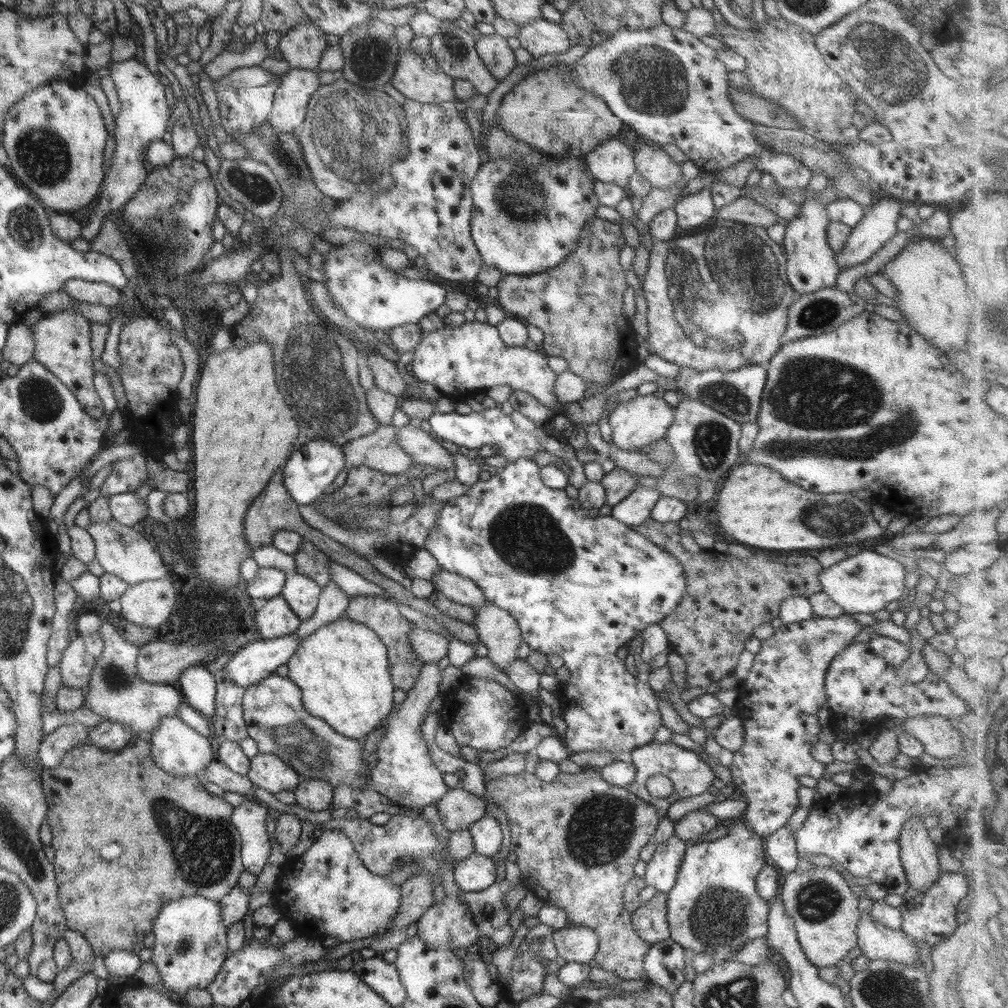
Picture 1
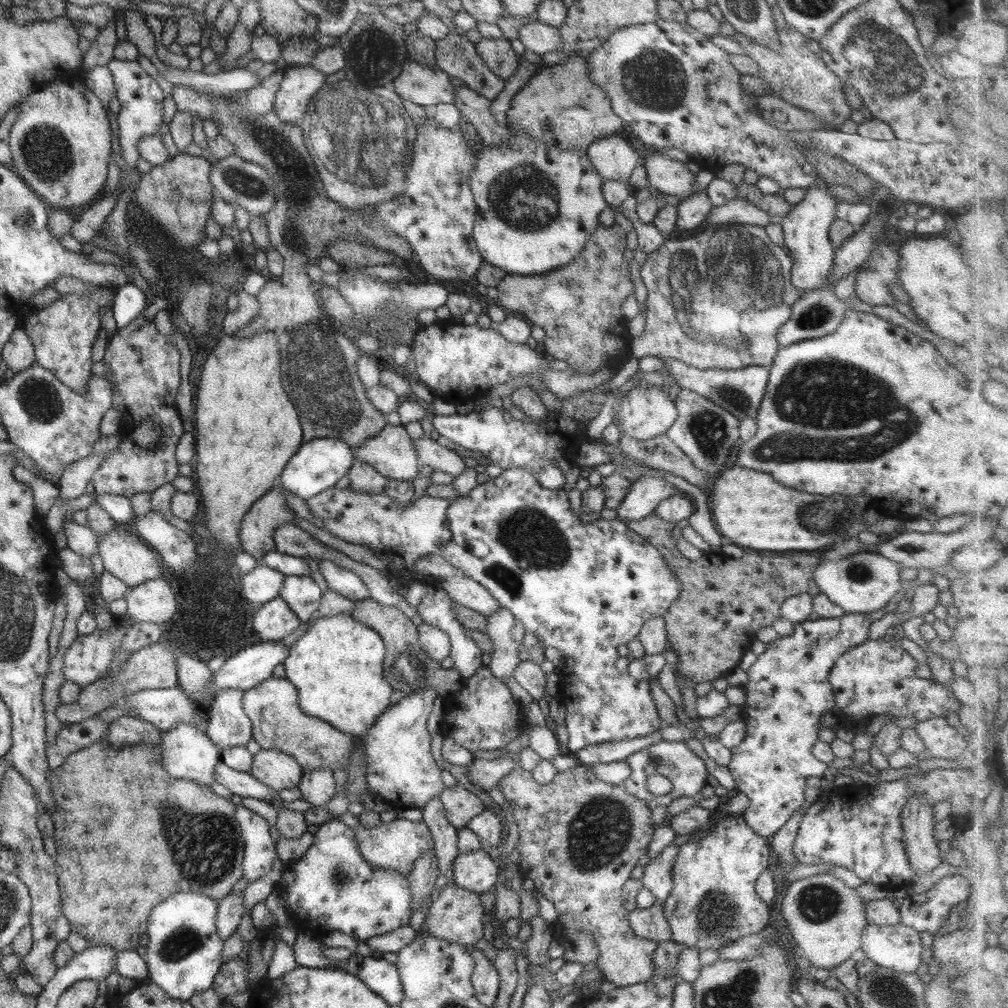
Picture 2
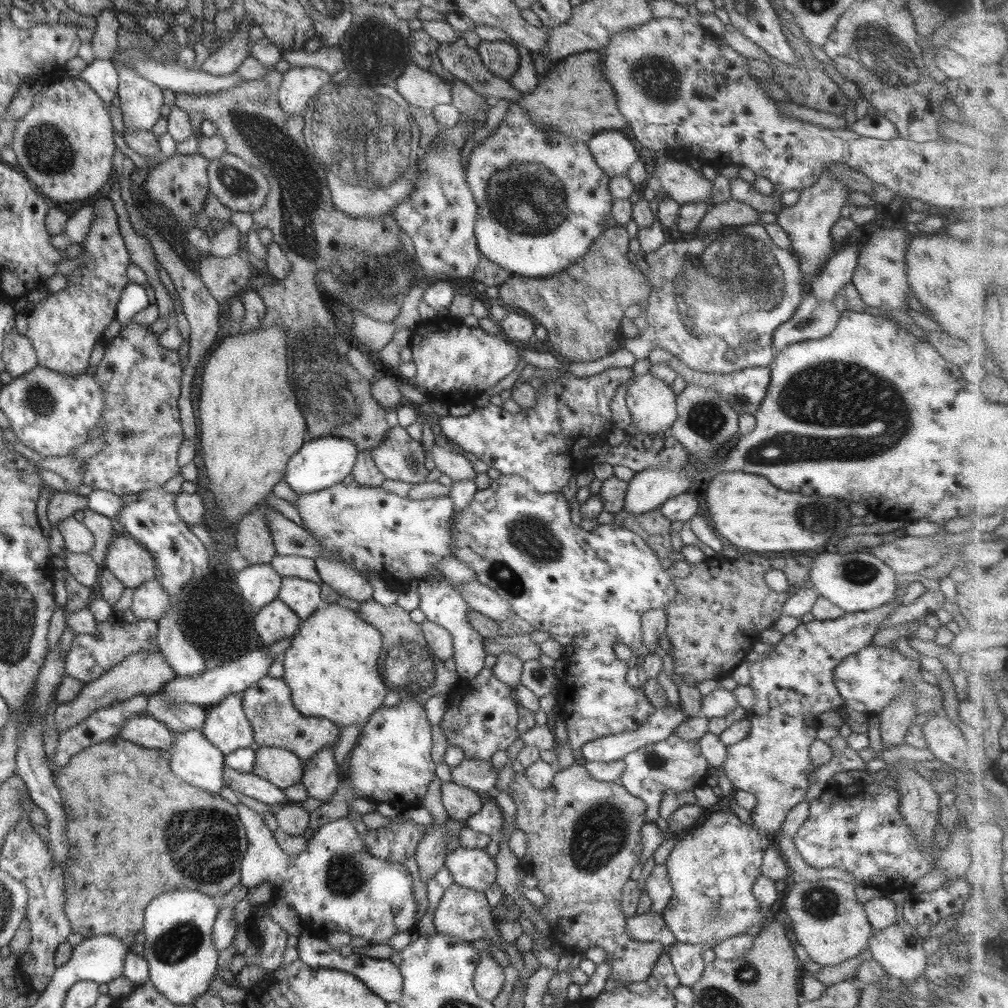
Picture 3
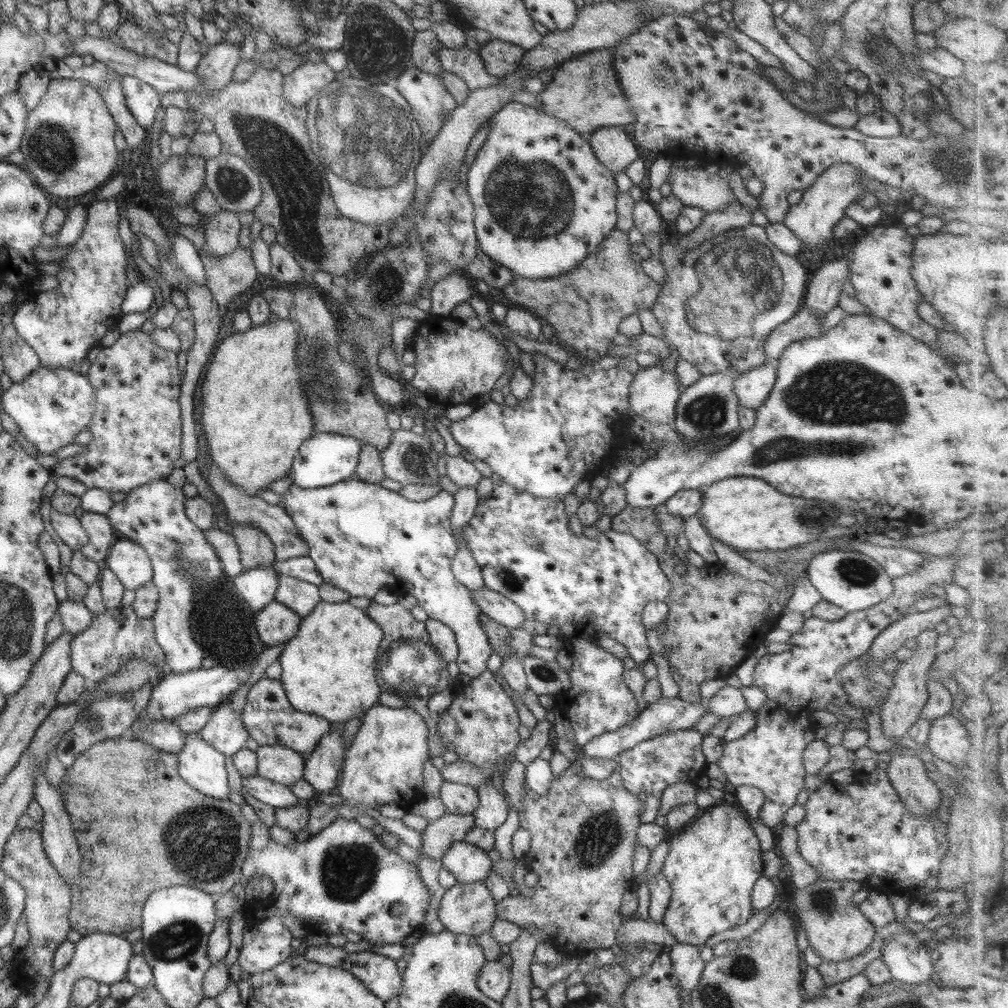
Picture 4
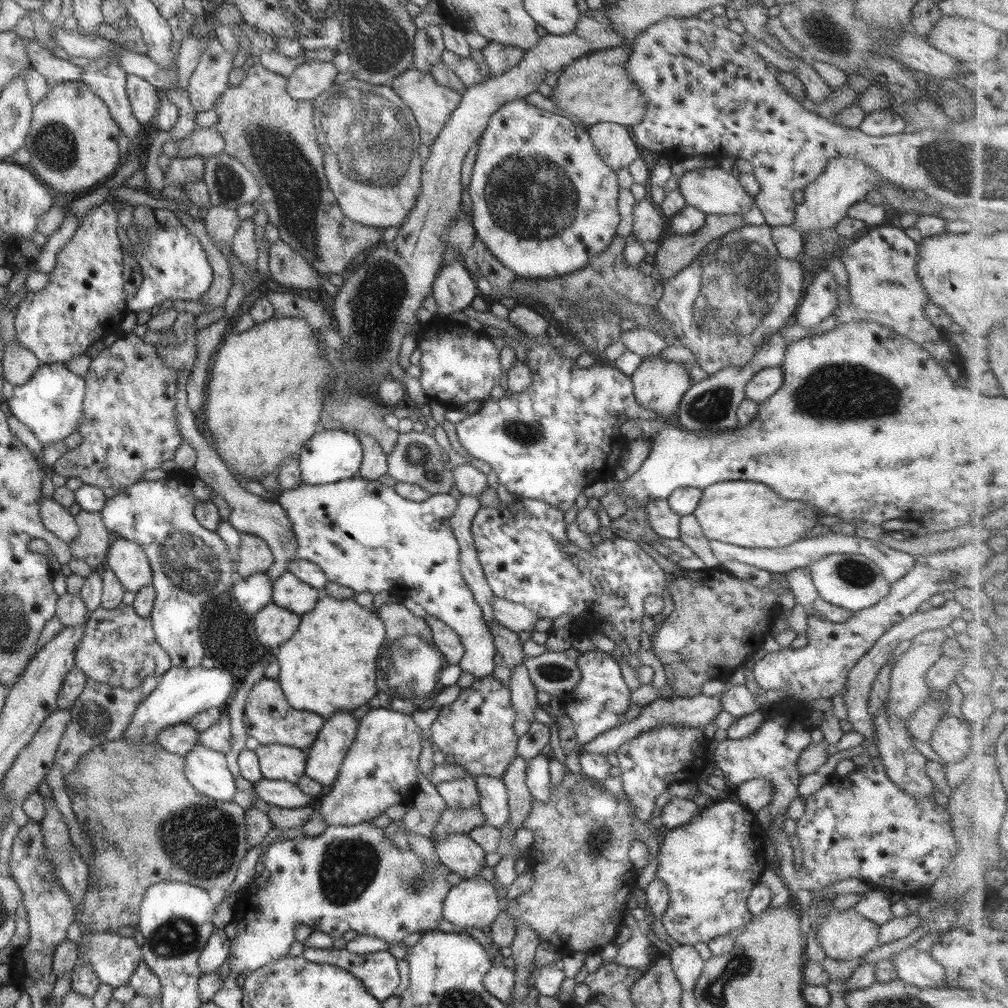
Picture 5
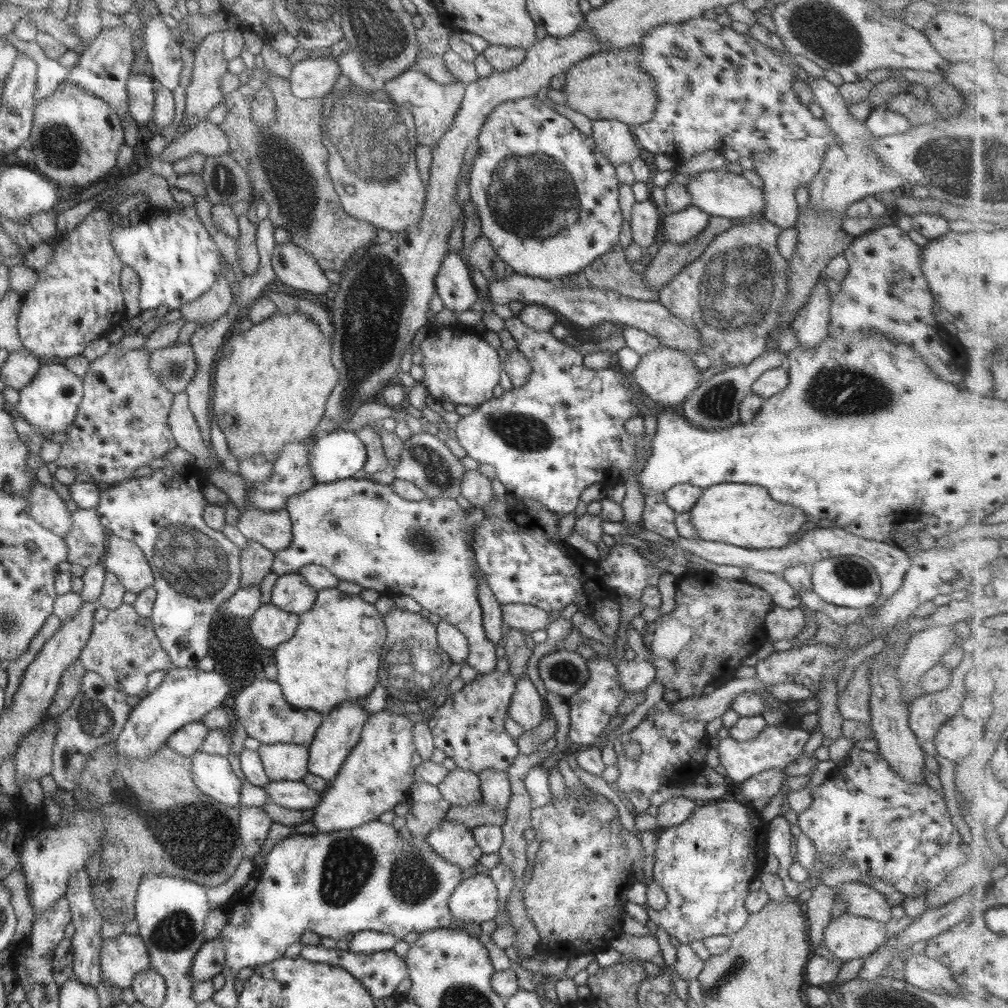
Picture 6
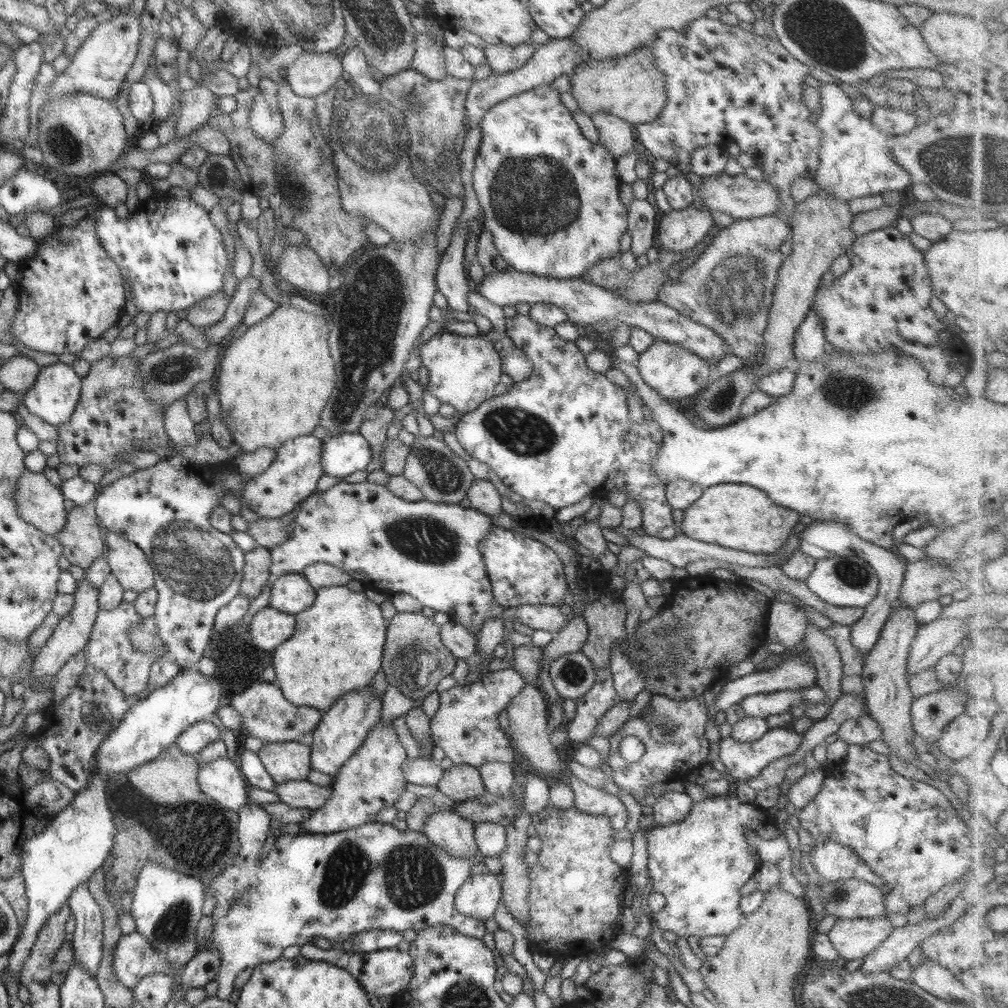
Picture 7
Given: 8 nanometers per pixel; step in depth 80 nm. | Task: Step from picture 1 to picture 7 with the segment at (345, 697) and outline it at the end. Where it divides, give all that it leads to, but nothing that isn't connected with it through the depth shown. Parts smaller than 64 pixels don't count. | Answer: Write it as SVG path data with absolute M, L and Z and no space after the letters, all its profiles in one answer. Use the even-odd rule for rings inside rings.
M347 585L317 590L314 605L295 616L294 634L273 650L276 684L284 698L294 706L309 706L324 712L343 694L362 690L373 682L380 670L389 621L382 617L381 607L364 592L352 592Z

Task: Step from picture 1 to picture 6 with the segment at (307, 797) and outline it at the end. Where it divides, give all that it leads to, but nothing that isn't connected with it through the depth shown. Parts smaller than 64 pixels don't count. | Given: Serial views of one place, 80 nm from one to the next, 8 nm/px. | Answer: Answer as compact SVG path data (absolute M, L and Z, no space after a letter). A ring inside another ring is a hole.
M347 700L334 707L332 712L324 714L323 723L318 727L312 742L307 747L309 750L307 762L309 773L320 776L328 782L331 781L339 773L342 763L360 740L363 724L371 714L364 711L357 700Z

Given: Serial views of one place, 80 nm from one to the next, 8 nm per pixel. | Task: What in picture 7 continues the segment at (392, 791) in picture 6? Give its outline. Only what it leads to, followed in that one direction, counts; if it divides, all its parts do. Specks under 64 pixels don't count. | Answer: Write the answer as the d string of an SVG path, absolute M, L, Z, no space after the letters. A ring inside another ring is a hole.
M380 719L377 725L370 729L368 736L364 739L363 745L347 760L334 776L331 782L331 793L326 802L318 811L312 811L311 816L300 824L304 834L333 834L343 832L354 827L362 826L376 821L376 816L384 808L394 807L394 803L402 796L402 792L409 786L404 776L402 767L407 760L406 750L402 747L398 735L390 723Z

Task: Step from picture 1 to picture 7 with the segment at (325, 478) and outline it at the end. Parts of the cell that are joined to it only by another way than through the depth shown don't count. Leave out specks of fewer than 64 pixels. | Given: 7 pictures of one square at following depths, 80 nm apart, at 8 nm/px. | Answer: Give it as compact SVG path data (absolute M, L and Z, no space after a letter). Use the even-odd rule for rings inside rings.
M358 432L326 436L322 445L322 471L332 478L366 471L372 462L369 442Z

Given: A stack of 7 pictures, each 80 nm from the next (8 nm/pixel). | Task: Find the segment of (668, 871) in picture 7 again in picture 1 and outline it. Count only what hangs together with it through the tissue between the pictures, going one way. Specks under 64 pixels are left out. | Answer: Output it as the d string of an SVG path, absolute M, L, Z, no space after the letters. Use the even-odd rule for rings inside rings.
M743 820L727 826L728 833L713 842L688 844L678 869L675 886L667 893L667 921L670 939L684 948L689 956L706 954L714 959L713 965L732 960L734 951L755 938L767 935L769 903L757 892L755 879L766 862L764 838L754 834Z

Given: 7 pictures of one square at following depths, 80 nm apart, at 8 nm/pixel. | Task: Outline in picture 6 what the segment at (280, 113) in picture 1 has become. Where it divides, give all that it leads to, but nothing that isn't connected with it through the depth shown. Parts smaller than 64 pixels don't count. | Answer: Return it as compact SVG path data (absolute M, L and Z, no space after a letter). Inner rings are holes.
M311 52L310 57L292 65L291 91L302 99L321 99L332 91L341 75L339 64L331 56Z

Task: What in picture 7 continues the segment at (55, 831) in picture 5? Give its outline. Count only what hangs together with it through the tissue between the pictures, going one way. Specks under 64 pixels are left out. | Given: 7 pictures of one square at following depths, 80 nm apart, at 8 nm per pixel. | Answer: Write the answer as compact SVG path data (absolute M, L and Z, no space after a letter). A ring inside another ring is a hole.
M80 884L66 902L76 920L71 946L75 962L94 977L103 956L103 914L87 884Z

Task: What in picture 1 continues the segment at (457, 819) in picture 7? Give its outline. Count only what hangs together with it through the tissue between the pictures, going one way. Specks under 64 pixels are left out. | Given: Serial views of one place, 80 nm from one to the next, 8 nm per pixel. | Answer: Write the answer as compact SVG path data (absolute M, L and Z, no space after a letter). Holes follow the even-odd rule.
M473 853L454 865L453 876L460 891L482 891L496 883L496 865L492 858Z

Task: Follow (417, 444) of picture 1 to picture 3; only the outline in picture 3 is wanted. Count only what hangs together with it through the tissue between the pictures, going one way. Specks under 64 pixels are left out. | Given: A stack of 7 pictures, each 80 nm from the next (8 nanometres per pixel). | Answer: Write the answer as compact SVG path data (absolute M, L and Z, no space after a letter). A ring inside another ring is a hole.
M434 445L427 451L428 458L436 463L436 471L450 477L453 481L474 481L477 473L473 464L460 454L446 446Z

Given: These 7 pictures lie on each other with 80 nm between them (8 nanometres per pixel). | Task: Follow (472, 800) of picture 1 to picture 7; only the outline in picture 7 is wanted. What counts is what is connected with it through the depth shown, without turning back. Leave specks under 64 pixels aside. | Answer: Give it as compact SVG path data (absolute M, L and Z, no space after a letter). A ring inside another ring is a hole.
M453 764L448 770L443 771L437 787L440 792L452 798L454 803L474 800L485 793L478 768L468 764Z

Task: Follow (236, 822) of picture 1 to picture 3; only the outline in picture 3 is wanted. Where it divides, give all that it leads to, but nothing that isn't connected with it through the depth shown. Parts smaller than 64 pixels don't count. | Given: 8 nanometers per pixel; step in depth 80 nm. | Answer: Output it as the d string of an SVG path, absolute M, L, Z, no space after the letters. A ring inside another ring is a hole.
M241 803L236 808L247 837L247 852L240 866L240 883L248 889L264 881L272 884L274 897L291 906L300 920L308 920L310 934L348 932L352 937L380 945L388 944L394 934L415 927L416 899L408 868L400 862L372 857L364 847L364 836L358 834L347 817L322 825L303 851L292 858L277 844L263 816Z

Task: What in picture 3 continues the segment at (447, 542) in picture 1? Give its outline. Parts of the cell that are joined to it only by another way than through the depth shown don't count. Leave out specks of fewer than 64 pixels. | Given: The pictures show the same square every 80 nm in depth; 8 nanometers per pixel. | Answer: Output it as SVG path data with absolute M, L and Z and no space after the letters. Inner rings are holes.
M502 476L490 482L487 489L479 490L474 493L471 503L463 508L457 515L453 515L453 540L451 546L451 554L458 560L470 567L475 572L475 580L488 586L497 592L504 600L508 601L512 611L516 616L523 618L526 622L533 626L533 630L542 630L550 633L550 638L558 642L563 648L565 658L567 659L567 669L569 675L564 678L566 688L568 688L568 698L572 700L570 708L572 710L564 710L566 714L566 723L568 740L573 749L584 746L587 742L610 736L611 734L620 734L630 730L638 730L643 724L647 723L648 718L653 715L655 707L644 694L643 687L635 688L626 681L628 674L628 663L618 659L614 649L614 644L626 644L634 652L634 657L642 652L646 656L649 652L642 642L641 633L641 616L648 610L666 609L666 606L673 603L673 599L677 596L677 586L671 578L668 570L662 567L659 556L648 546L648 543L638 536L634 531L628 530L626 527L617 524L598 523L592 531L582 529L580 525L572 523L570 519L570 509L568 509L568 501L564 495L560 493L542 494L532 486L529 482L520 478L520 476Z

